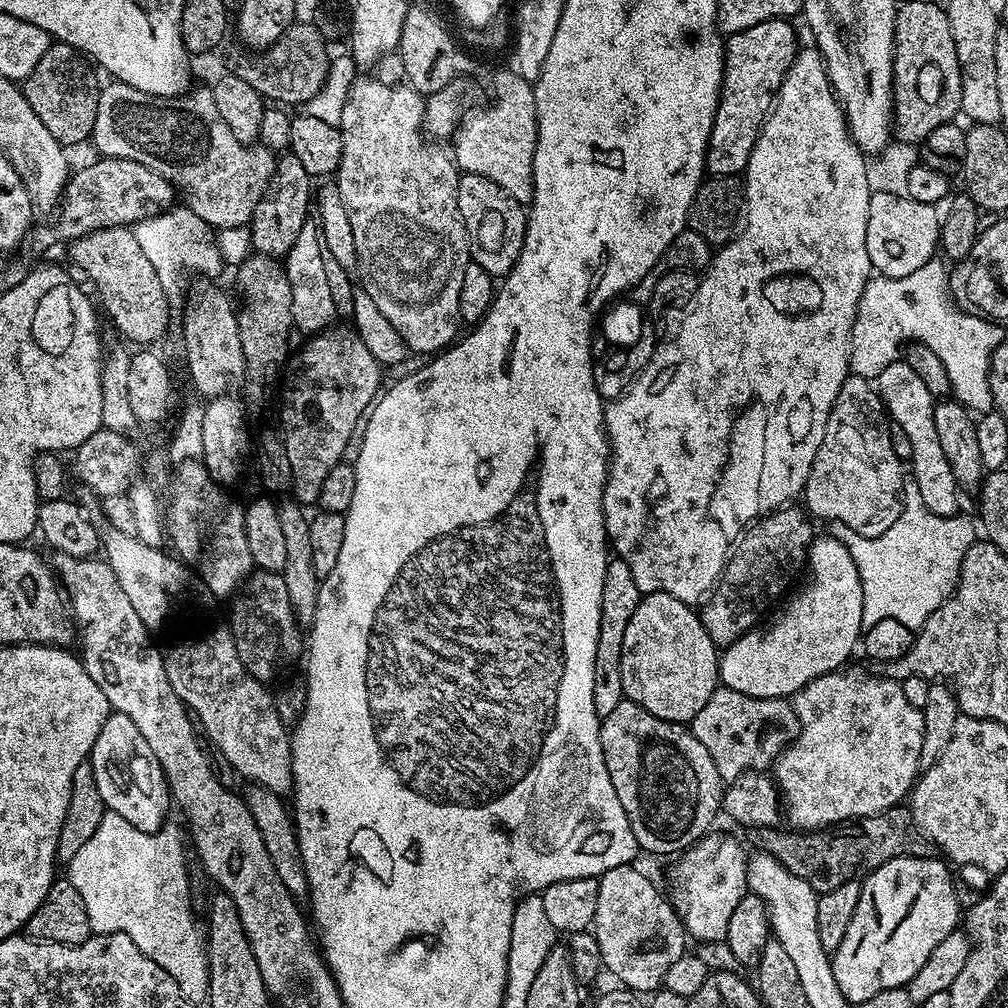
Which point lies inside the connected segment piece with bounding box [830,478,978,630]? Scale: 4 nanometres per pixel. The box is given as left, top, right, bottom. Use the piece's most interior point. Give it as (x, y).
(908, 572)

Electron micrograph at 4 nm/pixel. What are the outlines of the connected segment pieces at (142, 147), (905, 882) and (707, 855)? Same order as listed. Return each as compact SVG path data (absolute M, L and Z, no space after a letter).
M108 82L100 89L100 97L98 98L98 114L94 118L94 130L92 131L91 143L96 143L96 148L101 157L113 156L114 158L130 158L134 162L142 162L142 166L150 166L150 170L157 172L162 178L166 179L178 189L179 195L184 195L183 203L194 214L198 214L198 218L202 218L202 222L206 222L214 230L221 230L232 227L245 227L251 221L252 212L258 206L258 202L263 198L264 193L269 189L272 177L276 172L277 157L269 148L263 146L253 146L238 142L238 138L234 138L234 134L230 130L230 126L226 126L226 121L222 119L222 114L218 114L218 106L214 106L214 98L212 97L211 87L205 88L193 87L182 96L151 96L142 90L138 90L129 84L119 82Z
M895 856L863 877L858 910L854 910L854 918L850 918L850 927L846 929L846 938L842 938L842 946L831 953L834 979L838 981L838 990L842 990L849 1005L858 1006L881 990L907 986L910 978L922 970L934 946L938 946L946 934L957 931L962 920L962 910L954 894L954 876L948 873L947 867L949 865L943 859L931 856Z
M709 834L696 841L677 860L680 861L677 862L676 869L672 872L672 880L676 883L676 893L671 893L670 899L673 908L684 923L685 933L691 939L693 936L693 941L696 942L726 941L730 918L733 917L734 910L737 909L740 901L750 892L748 887L748 856L746 851L744 852L743 846L736 844L736 840L732 836Z

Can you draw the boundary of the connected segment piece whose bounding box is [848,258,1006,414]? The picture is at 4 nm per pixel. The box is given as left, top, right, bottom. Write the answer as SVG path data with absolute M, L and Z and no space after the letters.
M936 258L926 262L926 266L918 266L914 274L906 274L906 278L873 275L856 307L848 367L853 373L878 377L890 362L901 359L905 345L916 341L938 354L948 371L951 395L955 399L973 414L991 412L994 405L988 367L992 352L1005 339L1006 332L1000 329L1003 327L999 323L963 312L950 298L940 300L940 288L942 292L942 272L940 276Z

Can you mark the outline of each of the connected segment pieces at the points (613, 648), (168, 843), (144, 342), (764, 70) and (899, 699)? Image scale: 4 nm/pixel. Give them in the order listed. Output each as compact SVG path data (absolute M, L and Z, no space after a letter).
M619 558L609 559L606 566L606 578L602 578L602 610L598 626L598 646L594 658L594 710L603 718L626 699L622 690L622 638L626 634L626 625L638 606L641 598L640 588L630 574L630 566Z
M105 811L98 830L94 830L82 850L66 865L66 879L78 890L93 933L126 934L146 958L154 958L154 962L178 982L178 990L182 990L193 1006L200 1006L208 999L208 954L201 925L200 928L196 925L196 916L192 913L192 884L188 881L188 856L184 853L186 840L182 832L181 836L172 822L165 823L157 832L143 832L130 826L126 818Z
M112 225L88 232L70 245L72 264L80 268L98 292L104 310L119 334L134 346L152 346L168 328L169 289L158 278L158 270L150 266L139 245L135 231L127 225Z
M784 18L758 22L758 26L733 32L724 40L724 81L706 157L706 168L712 176L739 177L747 166L760 129L780 91L780 83L798 51L796 32L788 24L791 23Z
M837 670L828 672L824 676L814 678L804 687L801 692L797 692L791 697L790 703L797 714L797 722L800 723L800 732L796 739L785 747L774 763L774 783L782 797L782 808L788 811L788 820L793 829L801 833L814 832L822 828L831 828L837 824L845 822L859 822L865 816L879 816L890 808L897 807L900 800L909 795L914 787L914 781L921 771L920 755L922 754L922 730L924 729L924 713L919 708L915 708L903 697L903 686L898 680L883 680L881 676L864 672L848 672L849 670Z

